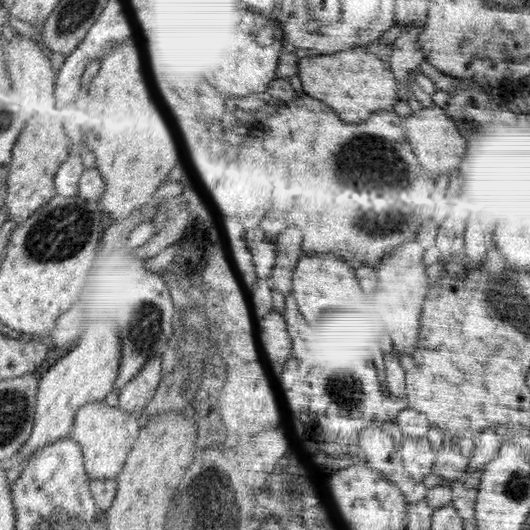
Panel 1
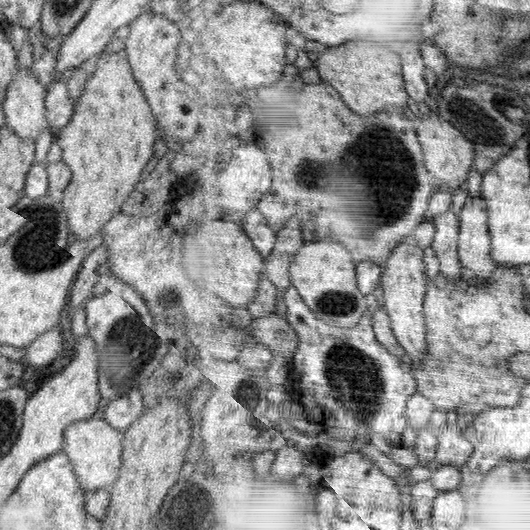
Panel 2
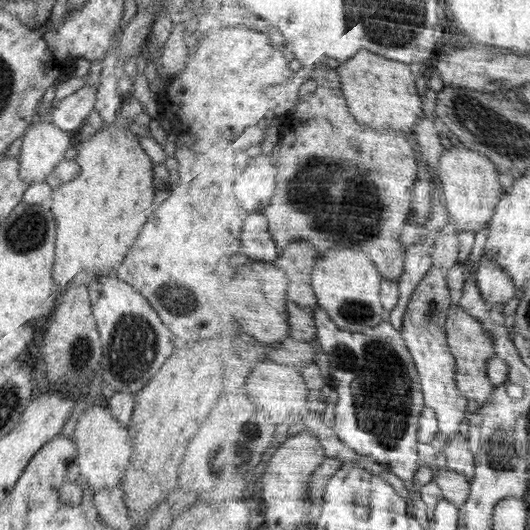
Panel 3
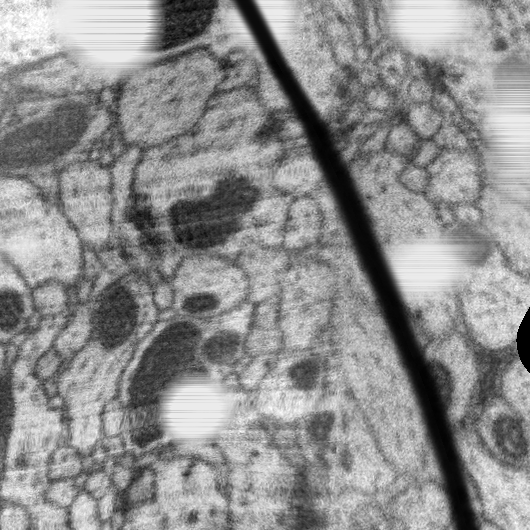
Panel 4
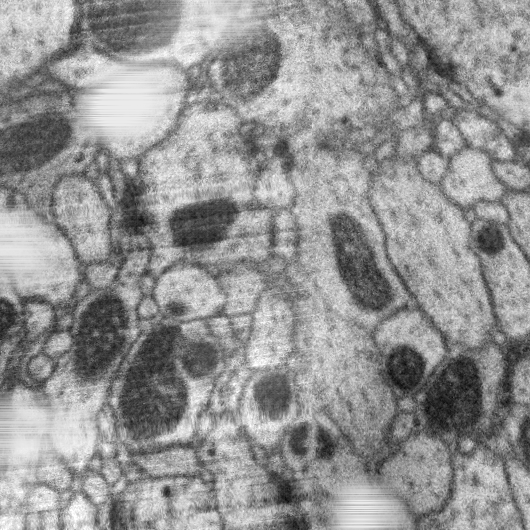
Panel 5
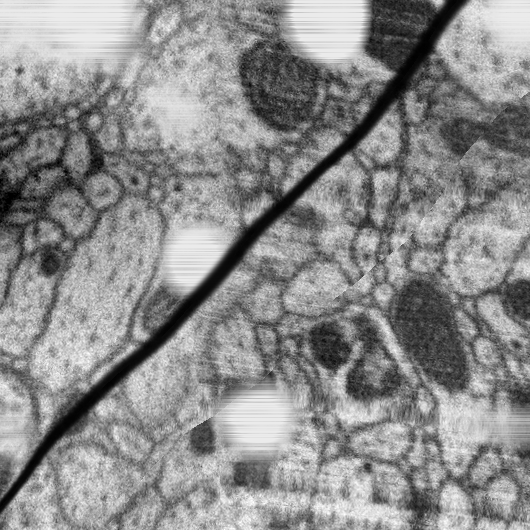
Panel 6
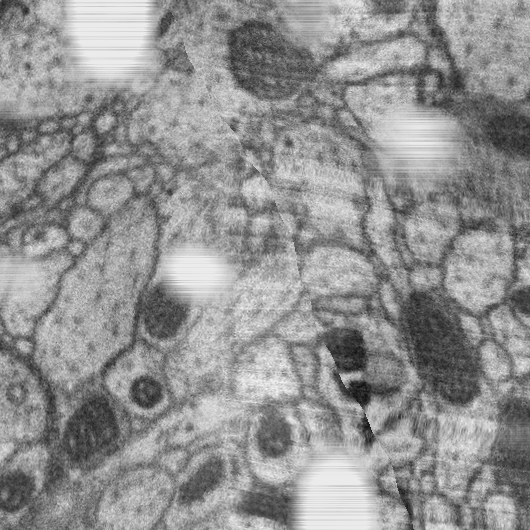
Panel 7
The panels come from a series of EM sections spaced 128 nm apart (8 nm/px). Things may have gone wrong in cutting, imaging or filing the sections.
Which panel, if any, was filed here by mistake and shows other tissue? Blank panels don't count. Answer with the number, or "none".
none

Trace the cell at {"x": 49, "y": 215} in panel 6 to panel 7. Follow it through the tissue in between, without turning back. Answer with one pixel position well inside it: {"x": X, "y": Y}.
{"x": 84, "y": 225}

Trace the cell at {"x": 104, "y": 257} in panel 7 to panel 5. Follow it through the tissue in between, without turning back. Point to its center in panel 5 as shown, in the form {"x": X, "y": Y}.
{"x": 428, "y": 240}

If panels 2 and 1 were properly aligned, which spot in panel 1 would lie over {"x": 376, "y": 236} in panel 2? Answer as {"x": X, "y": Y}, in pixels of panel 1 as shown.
{"x": 378, "y": 251}

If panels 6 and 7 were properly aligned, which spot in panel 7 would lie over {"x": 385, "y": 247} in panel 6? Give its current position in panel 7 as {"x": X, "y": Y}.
{"x": 401, "y": 230}

